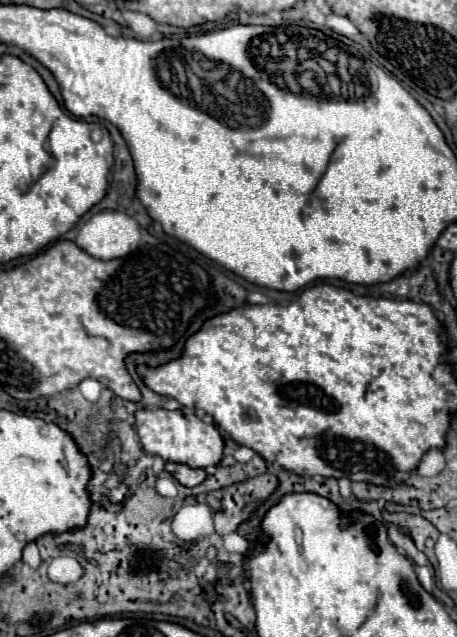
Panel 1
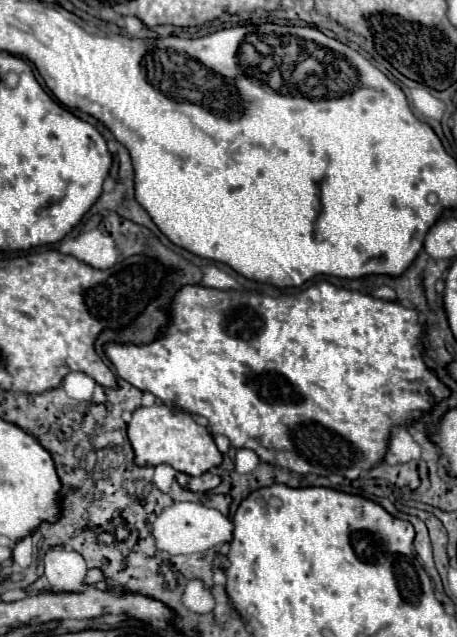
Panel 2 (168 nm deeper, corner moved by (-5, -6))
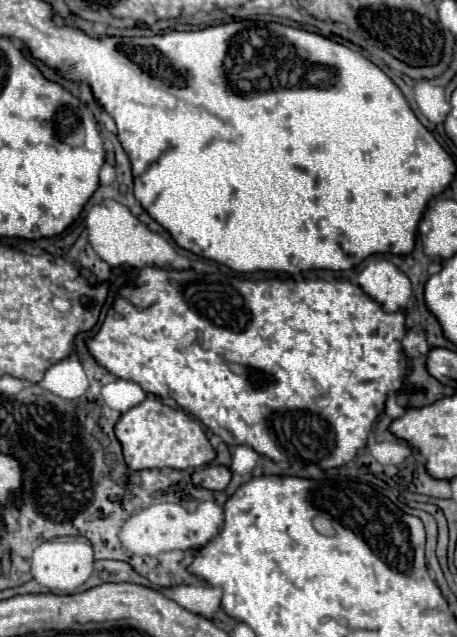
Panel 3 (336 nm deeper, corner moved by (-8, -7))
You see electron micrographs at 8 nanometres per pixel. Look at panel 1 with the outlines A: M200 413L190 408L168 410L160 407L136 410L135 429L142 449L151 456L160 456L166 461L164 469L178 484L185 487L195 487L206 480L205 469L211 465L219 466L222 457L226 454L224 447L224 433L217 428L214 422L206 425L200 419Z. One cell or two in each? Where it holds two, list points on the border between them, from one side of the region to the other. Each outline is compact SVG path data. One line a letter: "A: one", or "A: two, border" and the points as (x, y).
A: two, border (166, 462), (168, 460), (183, 462), (190, 466), (204, 469)

